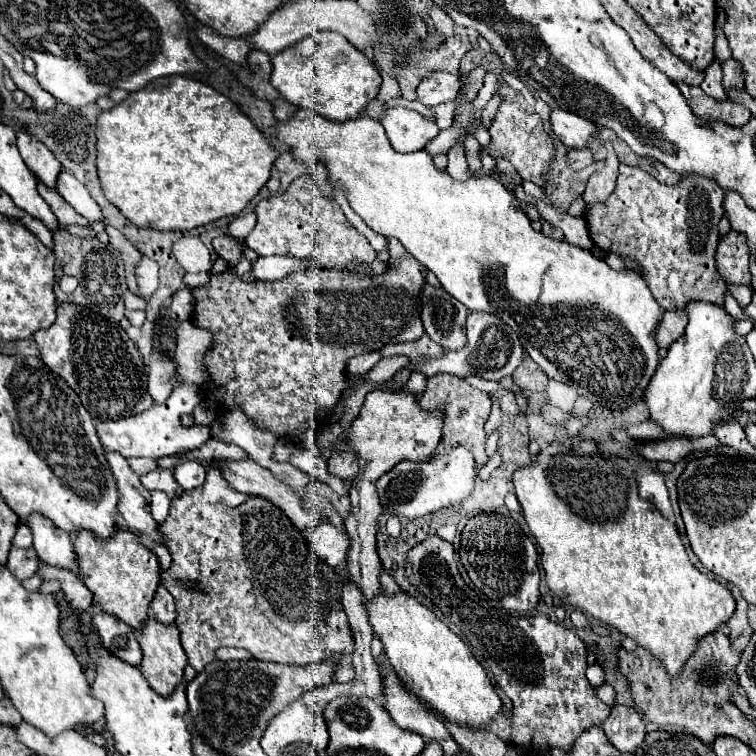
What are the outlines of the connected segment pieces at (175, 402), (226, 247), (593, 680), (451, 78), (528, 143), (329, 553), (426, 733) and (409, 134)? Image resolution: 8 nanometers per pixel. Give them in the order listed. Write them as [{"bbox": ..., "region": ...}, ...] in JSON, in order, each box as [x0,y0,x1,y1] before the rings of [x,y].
[{"bbox":[97,385,209,459],"region":[[[179,385],[173,389],[171,397],[163,405],[153,405],[151,409],[137,413],[133,417],[125,417],[119,421],[103,421],[97,425],[97,435],[105,449],[121,453],[125,459],[131,457],[147,457],[159,459],[183,449],[197,449],[209,439],[209,427],[183,427],[179,417],[183,413],[191,413],[197,403],[203,401],[203,391],[197,385]]]},{"bbox":[213,235,241,269],"region":[[[223,235],[223,237],[215,237],[213,239],[213,249],[215,253],[227,261],[227,267],[233,269],[233,265],[239,263],[241,259],[241,247],[237,245],[237,241],[229,235]]]},{"bbox":[587,665,603,687],"region":[[[599,665],[587,667],[587,681],[589,681],[589,685],[593,685],[593,687],[603,685],[603,669],[601,669]]]},{"bbox":[417,71,461,107],"region":[[[433,71],[419,83],[417,101],[427,107],[435,107],[439,103],[453,101],[459,89],[461,89],[461,79],[457,75],[451,75],[447,71]]]},{"bbox":[483,101,555,189],"region":[[[503,101],[491,121],[489,133],[491,133],[491,143],[483,149],[485,153],[489,153],[495,159],[507,159],[517,169],[523,181],[533,181],[541,189],[547,185],[545,173],[551,167],[555,145],[545,131],[543,119],[537,113],[527,113],[519,103]]]},{"bbox":[307,523,351,567],"region":[[[321,523],[309,529],[307,535],[309,545],[313,547],[315,555],[325,561],[329,567],[339,567],[347,561],[347,553],[351,547],[351,539],[347,533],[331,523]]]},{"bbox":[377,653,459,755],"region":[[[383,653],[377,659],[377,665],[381,669],[381,681],[383,681],[383,697],[385,697],[385,709],[391,715],[391,719],[407,731],[419,733],[423,739],[435,739],[441,743],[443,751],[447,755],[459,753],[459,745],[455,745],[455,739],[449,735],[447,727],[415,701],[415,695],[407,693],[403,685],[399,685],[399,677],[391,673],[391,665],[387,665],[387,657]]]},{"bbox":[381,107,439,153],"region":[[[405,107],[387,109],[387,115],[381,119],[381,123],[387,131],[391,147],[399,153],[419,151],[439,133],[439,127],[433,119],[427,119],[421,113]]]}]

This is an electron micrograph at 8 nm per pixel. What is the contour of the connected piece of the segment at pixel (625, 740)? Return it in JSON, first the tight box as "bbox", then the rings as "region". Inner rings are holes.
{"bbox":[603,705,647,753],"region":[[[613,705],[609,719],[603,723],[603,731],[607,739],[615,745],[615,749],[623,753],[635,753],[635,749],[643,743],[647,731],[641,713],[635,707]]]}

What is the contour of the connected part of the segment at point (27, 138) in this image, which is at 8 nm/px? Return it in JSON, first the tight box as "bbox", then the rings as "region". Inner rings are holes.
{"bbox":[17,129,61,187],"region":[[[21,129],[17,133],[17,149],[19,149],[25,165],[47,187],[55,187],[57,175],[61,171],[61,163],[53,157],[53,153],[37,137],[31,137],[31,133],[27,133],[27,129]]]}

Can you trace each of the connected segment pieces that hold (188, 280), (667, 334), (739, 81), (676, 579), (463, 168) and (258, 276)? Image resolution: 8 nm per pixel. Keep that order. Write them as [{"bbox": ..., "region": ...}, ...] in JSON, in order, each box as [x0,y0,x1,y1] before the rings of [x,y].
[{"bbox":[183,273,209,289],"region":[[[185,273],[185,279],[183,281],[185,281],[187,287],[195,289],[195,287],[205,285],[209,281],[209,273]]]},{"bbox":[657,311,687,347],"region":[[[667,311],[663,315],[659,329],[657,329],[657,345],[659,347],[673,345],[679,337],[683,337],[685,325],[687,325],[687,313],[685,311]]]},{"bbox":[723,59,745,91],"region":[[[731,59],[723,65],[723,89],[725,91],[731,91],[731,89],[737,89],[737,91],[743,91],[745,89],[745,77],[743,77],[743,65],[739,65],[739,61]]]},{"bbox":[513,441,735,677],"region":[[[589,441],[553,443],[529,467],[517,469],[513,483],[525,521],[537,541],[551,593],[637,641],[665,665],[669,675],[677,677],[699,641],[733,617],[735,599],[731,591],[691,565],[677,527],[653,503],[637,495],[633,469],[619,449],[605,449],[601,443]]]},{"bbox":[447,137,469,179],"region":[[[463,137],[449,149],[447,153],[449,157],[449,165],[447,165],[447,173],[453,177],[453,179],[465,179],[469,173],[469,167],[467,167],[467,161],[465,161],[465,149],[463,149]]]},{"bbox":[251,257,305,281],"region":[[[259,257],[251,265],[251,277],[253,281],[273,281],[299,269],[305,269],[305,261],[297,263],[297,259],[291,257]]]}]

